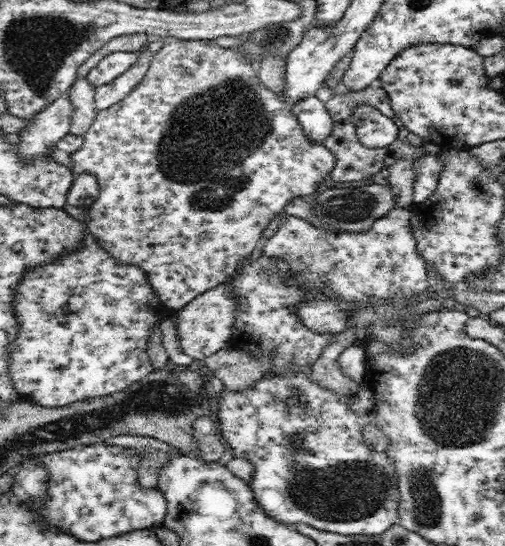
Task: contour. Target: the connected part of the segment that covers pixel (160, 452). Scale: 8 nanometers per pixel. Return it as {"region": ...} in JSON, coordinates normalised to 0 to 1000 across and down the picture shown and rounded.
{"region":[[[244,795],[244,799],[220,799],[206,810],[214,815],[246,817],[281,832],[273,881],[285,894],[313,894],[317,861],[333,850],[339,837],[358,830],[352,821],[301,799]]]}

